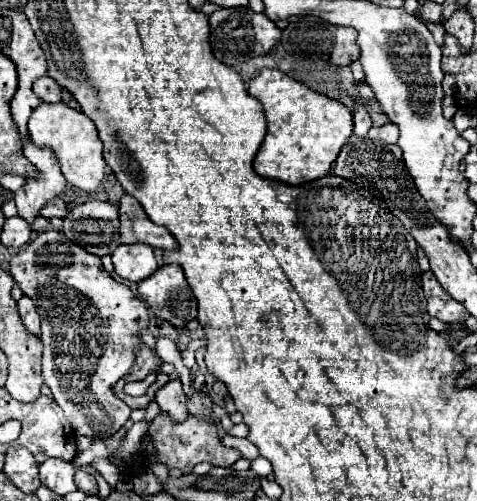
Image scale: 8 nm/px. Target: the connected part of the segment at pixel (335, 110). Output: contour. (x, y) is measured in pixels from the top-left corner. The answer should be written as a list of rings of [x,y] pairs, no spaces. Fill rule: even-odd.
[[[262,70],[248,82],[248,94],[260,100],[268,130],[254,158],[254,170],[288,186],[300,186],[332,172],[336,156],[352,134],[352,112],[280,70]]]

